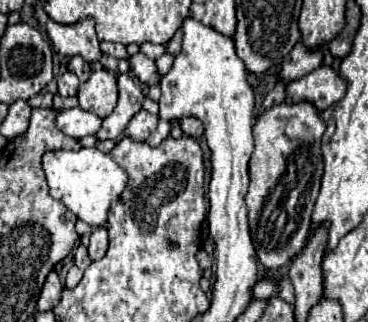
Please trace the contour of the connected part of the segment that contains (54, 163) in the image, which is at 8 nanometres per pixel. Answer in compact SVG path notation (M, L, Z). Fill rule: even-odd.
M82 147L80 151L50 151L44 155L42 165L50 195L92 227L106 225L110 203L120 197L128 183L126 171L110 155L102 153L96 147Z

